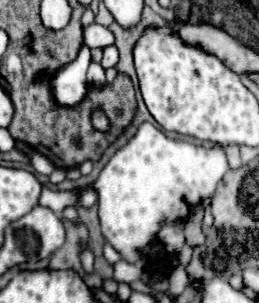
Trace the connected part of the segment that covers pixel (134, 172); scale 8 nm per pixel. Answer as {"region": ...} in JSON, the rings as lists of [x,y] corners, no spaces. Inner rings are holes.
{"region":[[[142,123],[136,135],[110,157],[94,181],[104,239],[120,251],[126,261],[144,263],[148,271],[154,265],[168,271],[168,257],[154,263],[144,261],[138,251],[148,249],[150,243],[156,241],[162,219],[176,221],[192,215],[194,209],[214,193],[226,171],[228,161],[220,145],[204,147],[182,139],[168,139],[158,127]]]}

